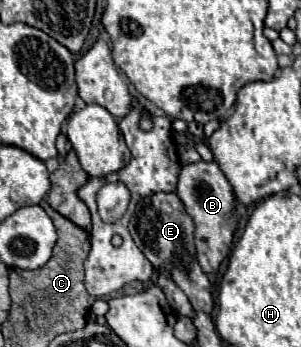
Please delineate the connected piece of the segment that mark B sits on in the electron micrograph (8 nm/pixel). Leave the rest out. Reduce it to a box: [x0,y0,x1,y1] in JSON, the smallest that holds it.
[177,161,237,273]

